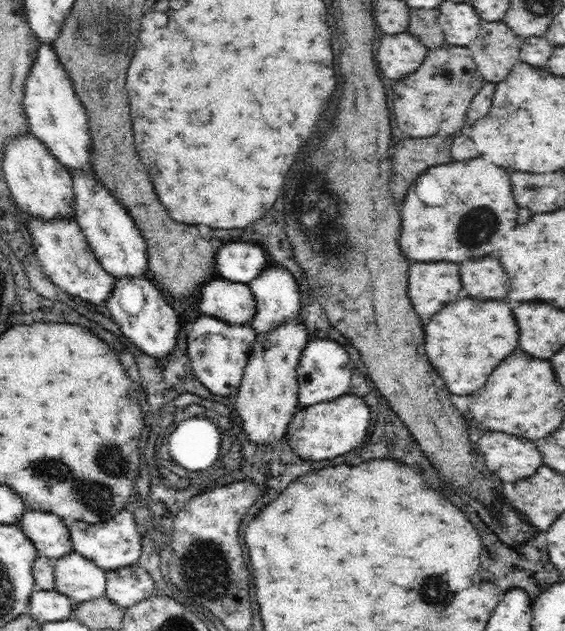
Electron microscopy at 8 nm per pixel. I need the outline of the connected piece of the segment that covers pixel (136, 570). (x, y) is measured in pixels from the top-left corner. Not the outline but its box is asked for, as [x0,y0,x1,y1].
[105,564,155,608]

